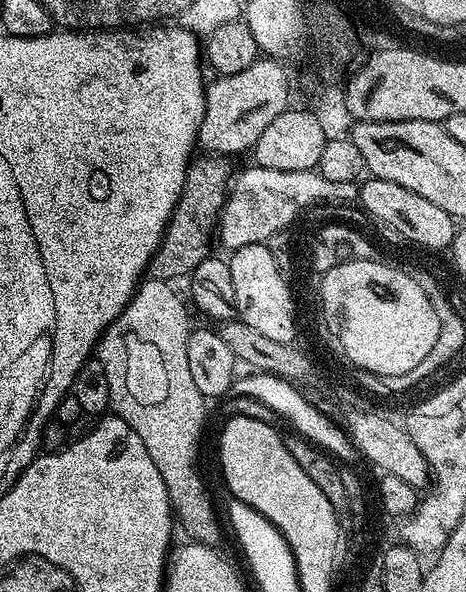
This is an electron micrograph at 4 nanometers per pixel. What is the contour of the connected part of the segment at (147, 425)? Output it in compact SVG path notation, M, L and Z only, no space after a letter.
M144 280L121 315L117 315L115 322L103 332L97 346L97 360L105 367L105 375L109 379L109 399L114 416L125 419L125 423L137 431L141 443L145 443L145 451L149 451L149 459L153 459L157 471L161 471L178 528L180 525L191 536L188 538L192 542L215 547L219 541L219 521L215 518L211 497L199 474L199 440L203 437L203 424L207 421L208 402L193 384L185 352L185 343L189 343L193 328L191 317L187 314L188 302L183 302L171 289L174 288L166 281Z

